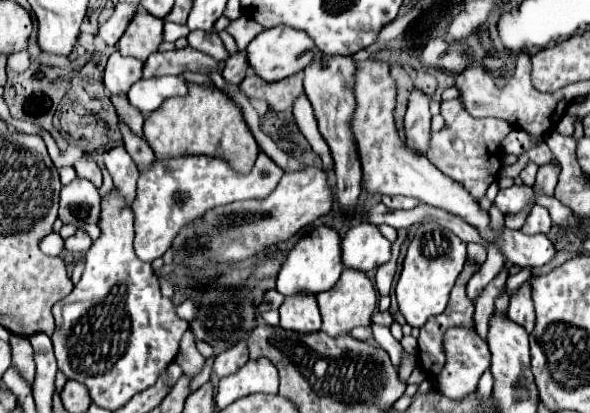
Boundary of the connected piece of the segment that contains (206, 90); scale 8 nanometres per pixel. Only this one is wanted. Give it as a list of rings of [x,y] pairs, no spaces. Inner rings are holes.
[[[187,82],[187,88],[189,88],[187,96],[179,100],[167,100],[167,104],[159,108],[159,112],[151,112],[145,118],[143,124],[145,140],[153,148],[155,156],[157,158],[181,154],[219,156],[227,160],[231,166],[235,166],[235,170],[249,172],[259,148],[243,118],[241,108],[233,102],[231,96],[227,96],[215,86]]]

